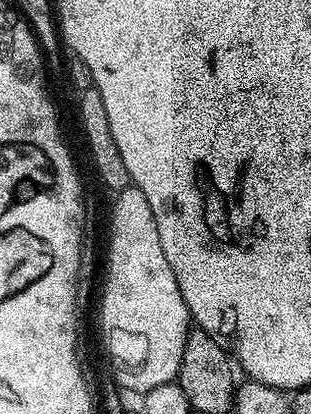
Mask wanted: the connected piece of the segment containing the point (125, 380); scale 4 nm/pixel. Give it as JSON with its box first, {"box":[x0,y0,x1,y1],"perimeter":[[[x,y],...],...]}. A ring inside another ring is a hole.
{"box":[100,186,190,394],"perimeter":[[[129,186],[118,194],[116,220],[108,224],[106,239],[110,242],[106,253],[110,268],[102,281],[104,293],[100,296],[100,328],[104,331],[104,344],[108,347],[116,380],[121,384],[119,387],[143,394],[154,390],[154,386],[173,383],[179,377],[190,331],[188,307],[182,298],[182,290],[178,290],[178,282],[174,282],[174,270],[170,270],[170,262],[166,262],[166,254],[162,254],[158,222],[154,222],[154,210],[150,210],[150,202],[146,202],[146,194],[142,194],[142,190]]]}

